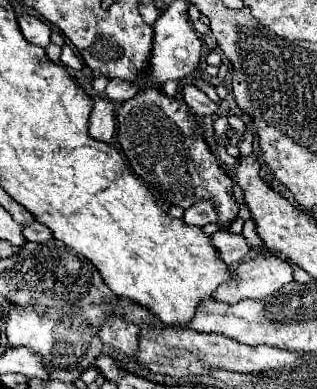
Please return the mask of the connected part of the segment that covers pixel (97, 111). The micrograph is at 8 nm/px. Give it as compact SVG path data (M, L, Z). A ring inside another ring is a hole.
M98 98L94 102L90 120L88 120L88 132L92 138L100 140L100 142L112 142L114 138L114 104L110 100Z

